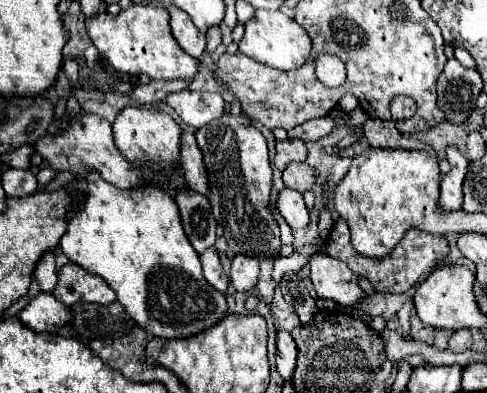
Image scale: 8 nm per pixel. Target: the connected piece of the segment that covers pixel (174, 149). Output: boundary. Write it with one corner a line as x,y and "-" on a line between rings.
124,107
116,115
116,119
112,123
112,131
114,131
116,147
124,153
124,157
128,157
134,163
150,161
150,163
156,163
156,167
164,169
170,161
180,161
178,149
180,149
182,129
164,111
154,111
154,109
146,109
146,107

